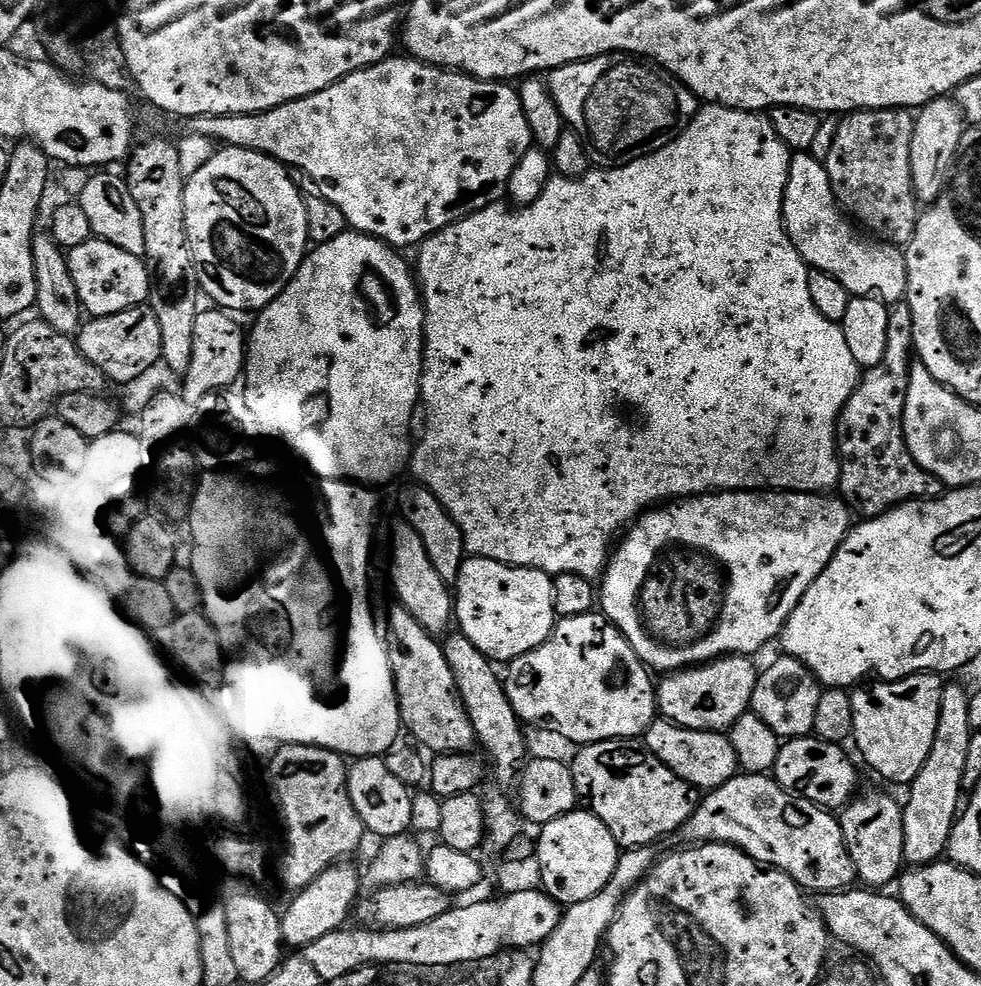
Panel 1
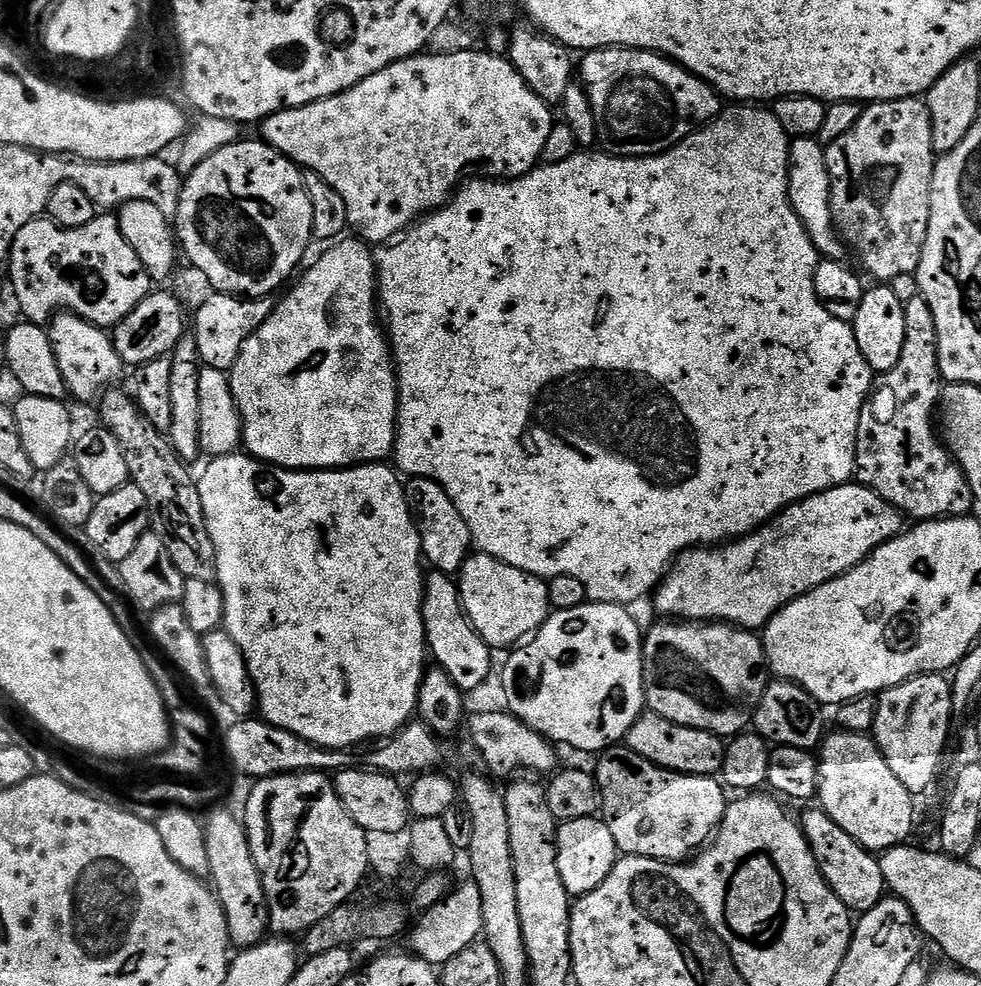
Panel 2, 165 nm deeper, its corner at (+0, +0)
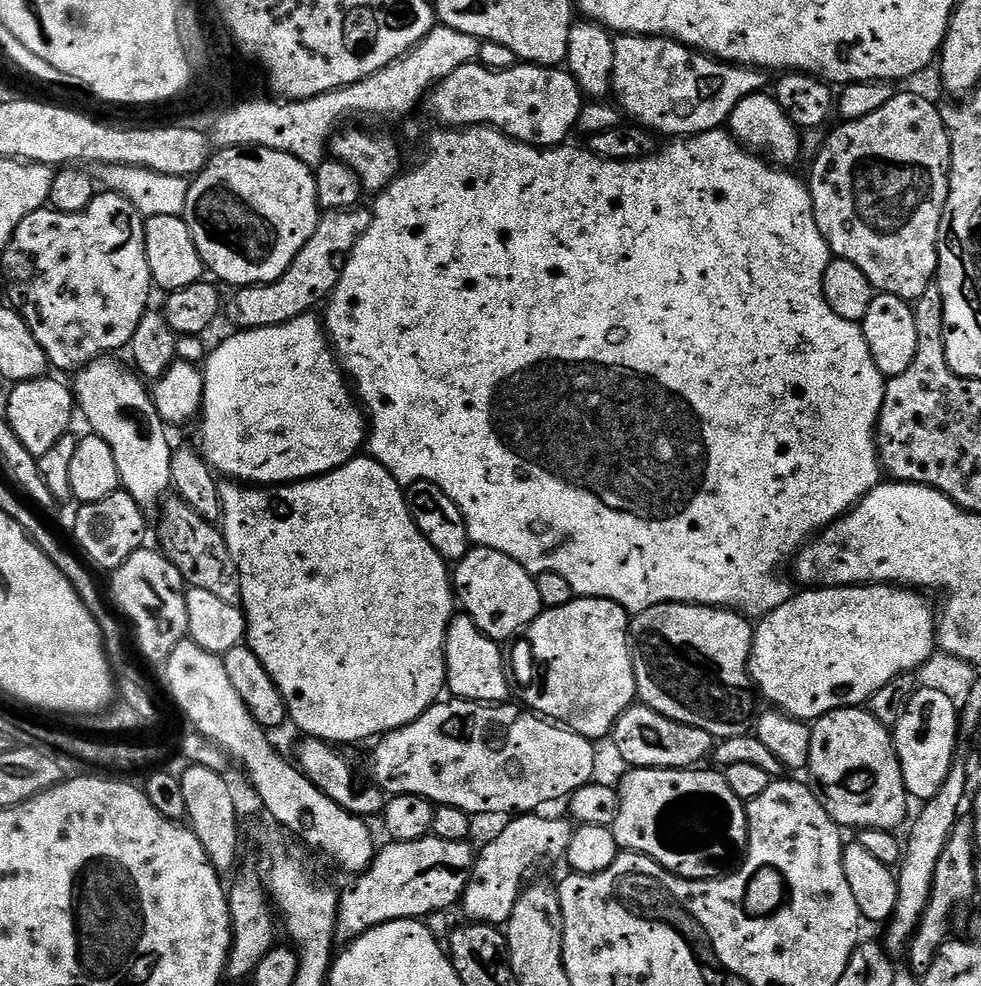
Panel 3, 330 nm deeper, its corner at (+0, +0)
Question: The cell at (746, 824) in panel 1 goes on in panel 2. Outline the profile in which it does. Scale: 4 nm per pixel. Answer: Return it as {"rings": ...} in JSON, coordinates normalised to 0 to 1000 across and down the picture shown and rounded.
{"rings":[[[829,817],[818,831],[820,849],[828,860],[830,870],[834,874],[834,882],[838,890],[854,907],[854,911],[870,926],[880,927],[886,925],[893,916],[902,912],[903,900],[899,883],[896,881],[896,871],[885,861],[880,860],[871,849],[854,834],[850,834],[835,818]]]}

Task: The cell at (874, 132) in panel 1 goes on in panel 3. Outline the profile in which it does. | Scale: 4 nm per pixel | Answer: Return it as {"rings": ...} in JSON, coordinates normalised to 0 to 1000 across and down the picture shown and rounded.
{"rings":[[[919,92],[912,95],[897,111],[891,112],[889,116],[883,116],[874,122],[861,122],[844,138],[844,143],[836,150],[832,163],[828,166],[828,183],[826,182],[826,194],[828,197],[828,212],[830,221],[834,225],[834,233],[838,241],[842,241],[844,253],[848,255],[849,261],[853,264],[871,266],[883,282],[887,282],[890,293],[894,297],[902,296],[908,300],[914,300],[927,306],[933,306],[944,298],[944,294],[951,288],[956,274],[956,237],[962,210],[966,204],[966,175],[970,168],[970,140],[966,129],[955,106],[950,106],[942,97],[933,97],[930,93]]]}

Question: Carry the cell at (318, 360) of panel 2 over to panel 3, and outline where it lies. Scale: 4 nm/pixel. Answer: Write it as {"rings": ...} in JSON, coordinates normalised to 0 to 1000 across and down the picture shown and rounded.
{"rings":[[[315,318],[283,331],[238,336],[238,341],[211,358],[206,369],[208,406],[202,421],[202,454],[225,484],[253,493],[284,493],[339,479],[368,461],[376,427],[341,363],[329,328],[320,322]]]}

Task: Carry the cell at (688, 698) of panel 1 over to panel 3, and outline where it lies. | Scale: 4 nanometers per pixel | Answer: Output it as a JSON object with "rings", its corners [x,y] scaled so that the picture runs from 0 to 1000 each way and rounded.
{"rings":[[[672,613],[657,621],[647,622],[642,629],[642,656],[644,658],[644,674],[648,685],[648,704],[651,713],[655,717],[666,718],[671,724],[675,724],[687,732],[712,736],[712,740],[720,740],[727,748],[759,745],[773,722],[773,717],[771,718],[773,703],[768,695],[767,687],[762,684],[762,669],[767,665],[769,637],[766,632],[762,634],[761,631],[764,632],[755,622],[749,619],[719,617],[717,613]]]}

